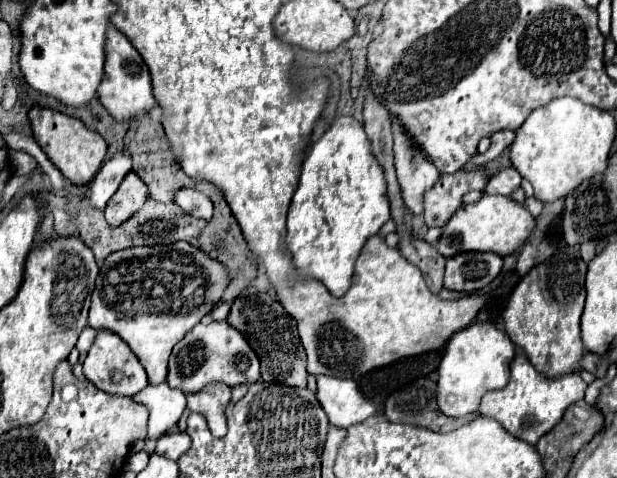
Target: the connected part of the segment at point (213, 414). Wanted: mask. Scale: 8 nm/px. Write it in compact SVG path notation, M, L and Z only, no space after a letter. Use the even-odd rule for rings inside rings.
M211 383L203 391L187 395L187 409L201 413L207 419L207 425L215 437L227 433L225 407L231 399L231 389L221 383Z

